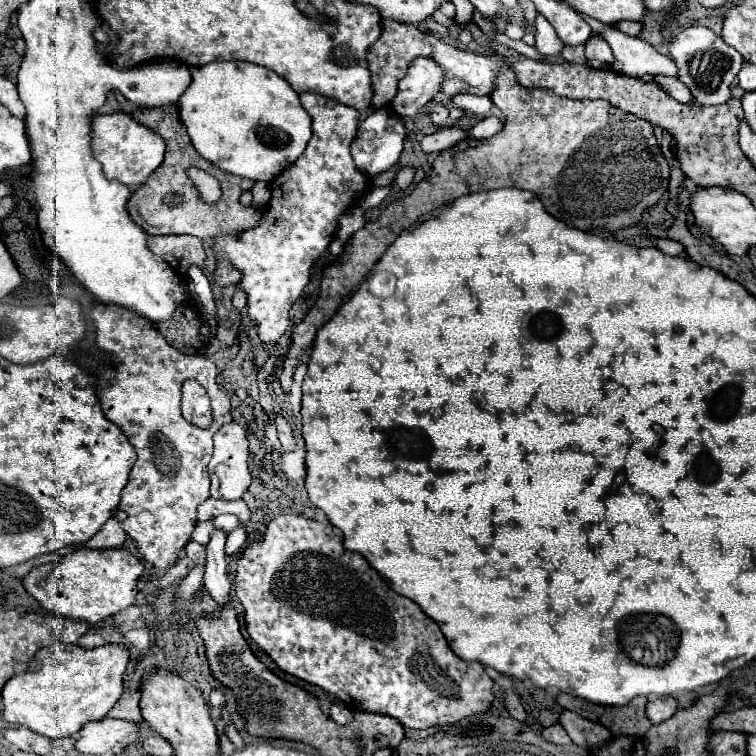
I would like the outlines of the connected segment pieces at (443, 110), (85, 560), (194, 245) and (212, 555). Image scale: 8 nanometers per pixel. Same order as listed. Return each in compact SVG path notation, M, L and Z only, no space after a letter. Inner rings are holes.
M435 104L433 112L431 112L431 122L433 124L445 124L449 118L449 108L443 104Z
M123 548L73 550L57 562L31 568L31 572L23 578L23 586L47 612L95 624L135 604L141 574L141 560Z
M149 236L149 250L161 256L169 266L175 268L181 280L185 280L187 270L197 266L205 270L205 248L199 238L193 236Z
M215 530L211 540L207 542L207 562L205 562L205 590L213 596L217 606L231 602L231 582L227 578L227 562L225 562L225 530Z

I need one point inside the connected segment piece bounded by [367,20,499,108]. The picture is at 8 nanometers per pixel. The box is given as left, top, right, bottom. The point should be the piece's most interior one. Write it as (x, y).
(399, 44)

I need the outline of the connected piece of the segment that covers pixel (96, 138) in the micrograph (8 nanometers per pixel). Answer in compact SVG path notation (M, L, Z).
M115 112L109 116L97 116L93 120L93 156L101 162L103 172L109 180L119 180L125 186L141 186L163 162L165 140L147 126L139 124L125 112Z

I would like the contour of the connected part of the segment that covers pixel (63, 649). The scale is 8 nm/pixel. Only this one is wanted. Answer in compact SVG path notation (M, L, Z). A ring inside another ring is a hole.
M55 644L49 648L43 648L31 662L27 672L11 676L7 684L3 686L3 710L1 718L7 724L29 728L37 734L49 736L53 740L73 736L79 732L87 722L95 722L105 718L105 714L113 708L113 704L121 698L123 692L123 672L129 662L129 652L125 646L119 644L105 644L99 648L81 648L77 644Z

